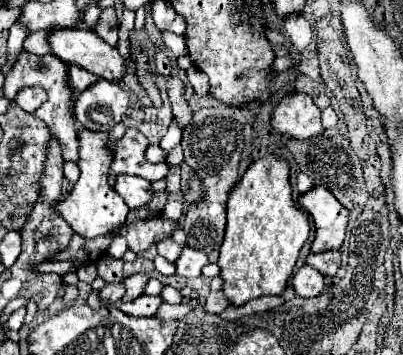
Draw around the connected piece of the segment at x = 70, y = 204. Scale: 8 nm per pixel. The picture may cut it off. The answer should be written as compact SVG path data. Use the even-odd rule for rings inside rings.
M118 123L110 133L96 133L96 131L80 131L80 179L70 191L70 195L62 201L56 201L54 209L64 217L64 221L72 227L72 231L84 239L96 239L106 235L114 225L124 223L128 215L128 207L120 195L114 193L108 185L108 171L112 163L112 151L108 151L106 143L112 139L120 139L124 135L124 123Z

